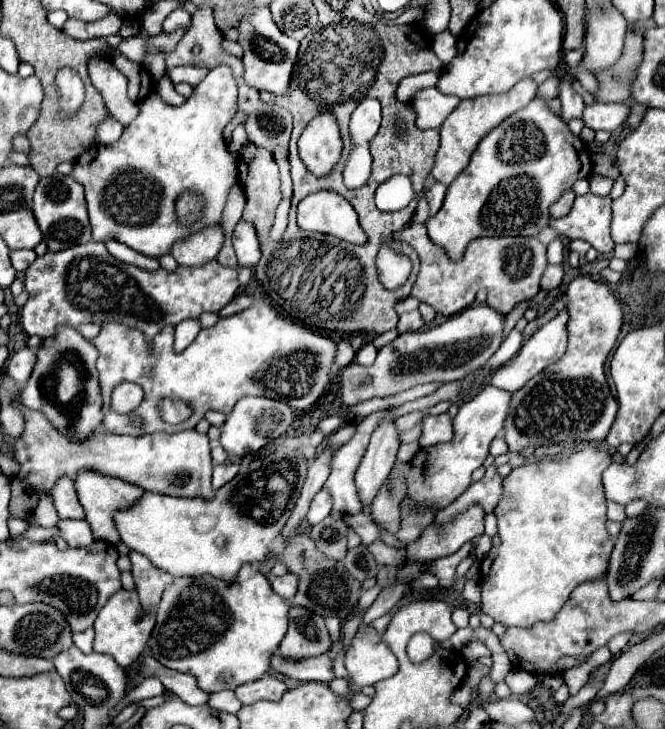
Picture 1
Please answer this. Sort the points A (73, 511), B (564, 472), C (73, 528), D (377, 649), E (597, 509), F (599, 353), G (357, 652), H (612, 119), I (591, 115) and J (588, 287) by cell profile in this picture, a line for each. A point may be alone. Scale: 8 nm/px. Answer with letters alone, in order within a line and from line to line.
A
B E
C
D G
F J
H I

